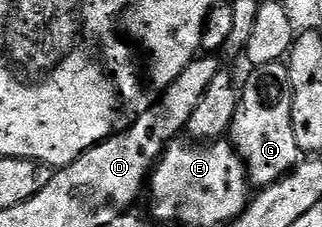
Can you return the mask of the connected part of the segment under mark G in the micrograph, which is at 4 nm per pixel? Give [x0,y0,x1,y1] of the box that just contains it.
[228,63,300,189]

